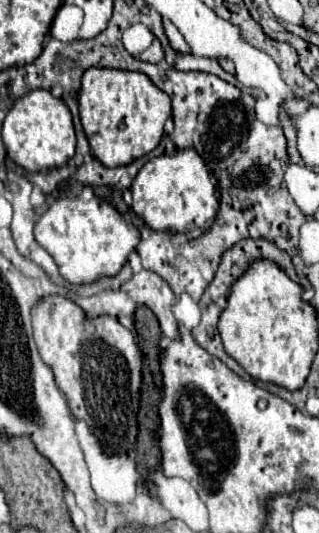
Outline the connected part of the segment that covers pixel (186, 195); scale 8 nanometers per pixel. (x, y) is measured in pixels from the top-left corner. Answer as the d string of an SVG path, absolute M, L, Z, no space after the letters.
M192 147L150 159L132 183L132 211L154 231L198 235L214 219L216 209L218 201L210 173Z

